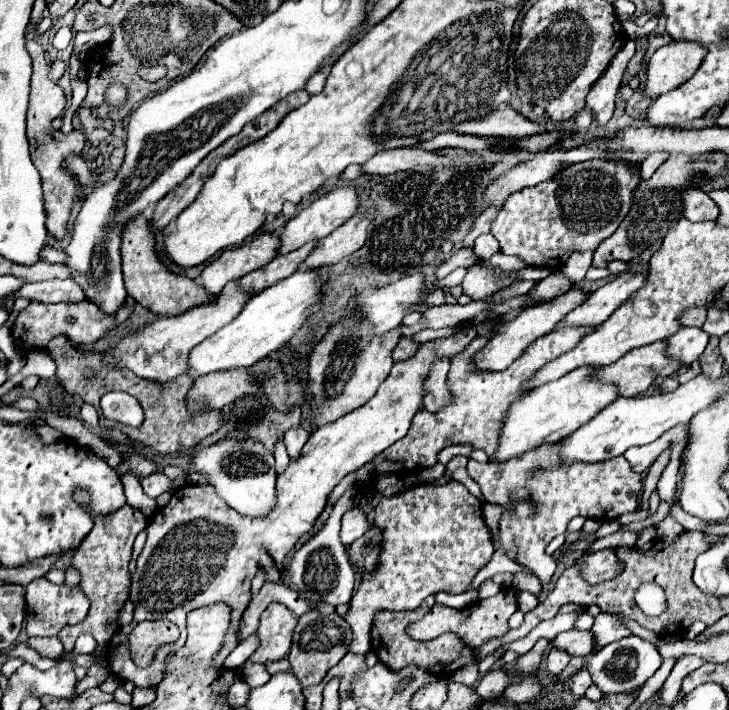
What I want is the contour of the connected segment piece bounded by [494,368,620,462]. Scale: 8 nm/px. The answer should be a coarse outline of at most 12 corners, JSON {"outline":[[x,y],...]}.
{"outline":[[576,368],[510,406],[494,460],[556,442],[620,396]]}

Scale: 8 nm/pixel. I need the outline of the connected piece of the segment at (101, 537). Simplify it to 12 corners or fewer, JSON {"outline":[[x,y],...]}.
{"outline":[[132,506],[98,516],[72,556],[92,606],[58,638],[110,642],[128,598],[128,562],[146,518]]}

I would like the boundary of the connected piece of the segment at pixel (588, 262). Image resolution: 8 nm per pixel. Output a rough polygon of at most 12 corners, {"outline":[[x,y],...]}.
{"outline":[[592,252],[572,254],[562,272],[572,280],[584,280],[592,266]]}

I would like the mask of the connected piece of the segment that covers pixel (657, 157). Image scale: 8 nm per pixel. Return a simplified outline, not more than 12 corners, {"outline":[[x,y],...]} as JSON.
{"outline":[[654,152],[640,164],[644,178],[668,158],[666,152]]}

